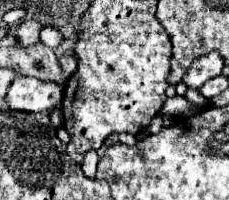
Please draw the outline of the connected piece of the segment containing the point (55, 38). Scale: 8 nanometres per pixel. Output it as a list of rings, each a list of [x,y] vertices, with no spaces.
[[[44,27],[42,29],[42,35],[40,35],[40,41],[44,43],[44,45],[48,45],[48,47],[56,47],[58,43],[60,43],[60,33],[54,29],[54,27]]]

